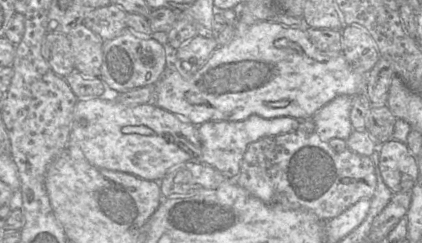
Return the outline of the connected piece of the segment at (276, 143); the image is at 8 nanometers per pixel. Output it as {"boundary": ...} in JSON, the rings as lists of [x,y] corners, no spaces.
{"boundary":[[[300,128],[251,143],[235,181],[268,205],[311,211],[323,222],[335,218],[360,199],[371,199],[377,184],[369,156],[349,148],[336,152],[317,133],[307,133]]]}

